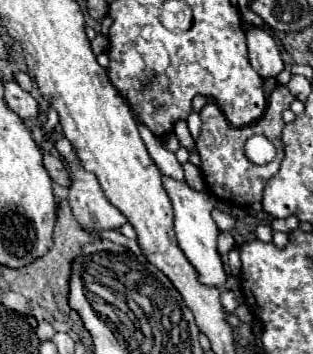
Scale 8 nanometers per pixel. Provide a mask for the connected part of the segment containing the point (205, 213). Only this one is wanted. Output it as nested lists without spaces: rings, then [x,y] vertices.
[[[161,176],[163,186],[173,202],[173,214],[175,214],[175,236],[179,242],[179,248],[187,256],[187,260],[197,270],[199,282],[209,288],[221,288],[227,280],[227,274],[223,270],[223,260],[217,252],[217,236],[219,230],[211,218],[211,210],[215,208],[215,198],[209,192],[195,192],[187,186],[187,182],[177,182],[169,176]]]

